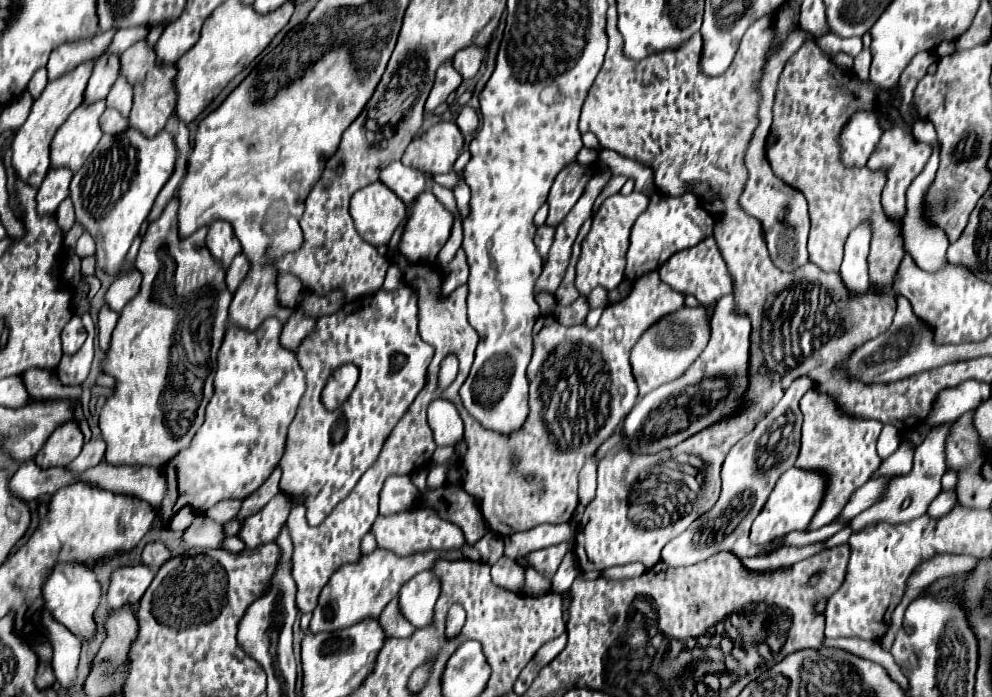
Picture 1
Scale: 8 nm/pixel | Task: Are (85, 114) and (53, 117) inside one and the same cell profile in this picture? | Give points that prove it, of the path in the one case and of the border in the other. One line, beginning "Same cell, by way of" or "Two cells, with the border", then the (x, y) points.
Two cells, with the border (50, 168), (50, 147), (57, 130), (84, 103)

